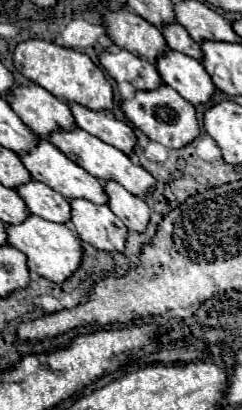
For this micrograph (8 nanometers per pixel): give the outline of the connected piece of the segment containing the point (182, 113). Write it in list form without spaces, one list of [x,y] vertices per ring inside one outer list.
[[[163,84],[157,90],[137,92],[135,98],[123,102],[123,112],[141,132],[145,132],[151,140],[155,140],[167,148],[183,148],[199,136],[195,106],[191,102],[187,102],[177,90],[173,90],[167,84]]]

